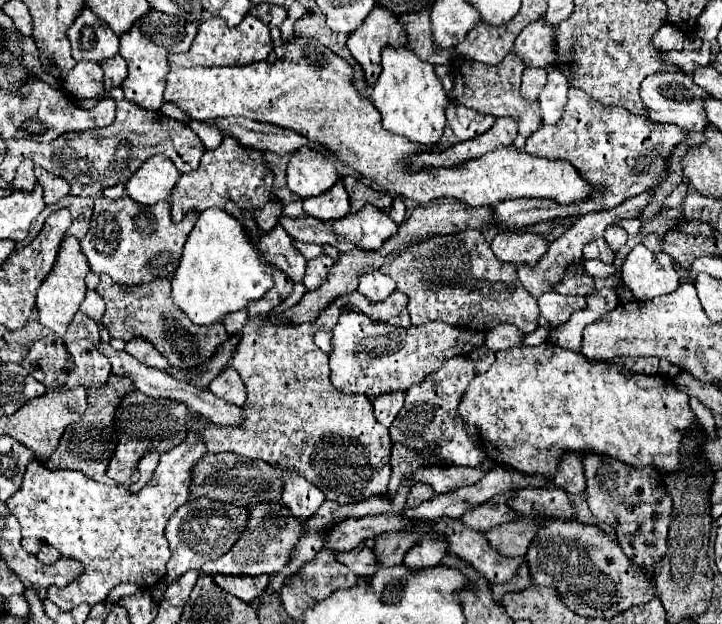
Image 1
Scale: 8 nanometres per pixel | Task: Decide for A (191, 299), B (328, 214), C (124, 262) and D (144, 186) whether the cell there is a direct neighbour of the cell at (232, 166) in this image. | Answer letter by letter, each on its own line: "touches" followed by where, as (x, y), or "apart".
A: touches (211, 207)
B: apart
C: touches (182, 216)
D: touches (174, 186)

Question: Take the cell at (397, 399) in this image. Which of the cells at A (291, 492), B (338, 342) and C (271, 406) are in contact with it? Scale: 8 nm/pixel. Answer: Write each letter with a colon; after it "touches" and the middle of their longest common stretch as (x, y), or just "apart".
A: apart
B: touches (387, 392)
C: touches (375, 417)

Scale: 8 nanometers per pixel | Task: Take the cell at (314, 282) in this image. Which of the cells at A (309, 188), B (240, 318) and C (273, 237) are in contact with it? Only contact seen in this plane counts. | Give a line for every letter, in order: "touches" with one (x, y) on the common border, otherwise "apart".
A: apart
B: apart
C: touches (305, 272)

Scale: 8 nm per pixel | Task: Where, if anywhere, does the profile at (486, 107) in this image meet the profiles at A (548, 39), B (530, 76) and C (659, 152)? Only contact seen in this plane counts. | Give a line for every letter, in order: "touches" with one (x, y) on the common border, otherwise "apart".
A: touches (519, 58)
B: touches (520, 88)
C: touches (534, 131)

